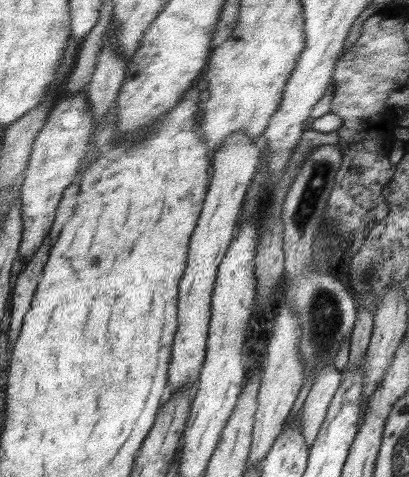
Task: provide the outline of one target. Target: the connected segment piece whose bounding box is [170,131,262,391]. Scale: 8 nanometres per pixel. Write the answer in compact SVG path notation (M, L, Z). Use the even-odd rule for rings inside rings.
M236 131L233 135L227 136L215 152L213 182L210 184L209 195L206 196L205 207L202 208L201 220L190 240L189 266L181 279L178 310L180 326L172 348L174 376L170 376L170 382L174 385L175 391L186 385L195 384L200 375L201 364L204 363L207 349L209 322L213 316L212 296L217 280L217 268L227 255L226 251L229 250L230 244L236 238L242 204L259 170L261 151L244 131Z

